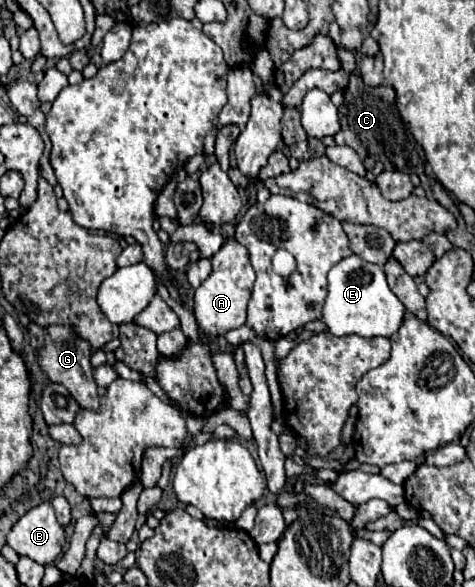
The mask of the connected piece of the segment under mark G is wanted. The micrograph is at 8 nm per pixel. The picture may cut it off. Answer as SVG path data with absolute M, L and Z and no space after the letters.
M53 325L45 331L45 347L39 351L39 363L43 371L49 375L53 383L59 383L67 387L67 391L73 395L73 399L79 403L81 409L97 411L99 409L99 393L97 393L97 383L93 377L93 367L91 367L91 349L87 341L83 341L71 327L63 325Z

